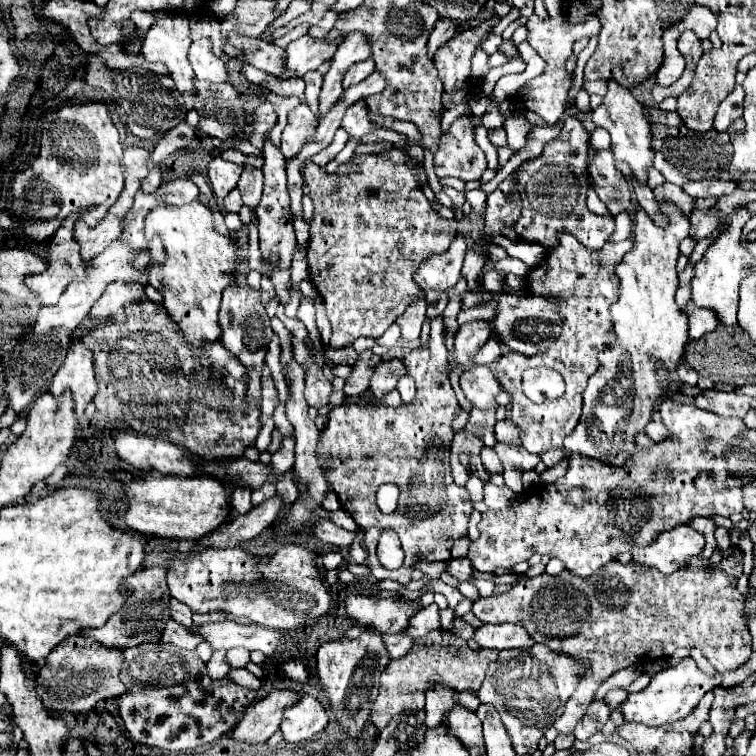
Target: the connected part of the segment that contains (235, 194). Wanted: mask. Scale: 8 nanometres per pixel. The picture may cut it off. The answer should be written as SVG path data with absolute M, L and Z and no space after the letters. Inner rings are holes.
M233 188L233 192L223 200L223 206L227 212L239 212L239 208L243 206L243 200L241 200L241 192L237 188Z

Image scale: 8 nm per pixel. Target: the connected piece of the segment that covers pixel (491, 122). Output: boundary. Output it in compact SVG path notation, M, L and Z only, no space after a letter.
M489 96L489 110L485 112L485 116L481 118L481 124L483 126L487 126L487 128L501 128L503 124L505 124L505 116L499 112L499 106L493 106L495 104L495 98L493 96Z

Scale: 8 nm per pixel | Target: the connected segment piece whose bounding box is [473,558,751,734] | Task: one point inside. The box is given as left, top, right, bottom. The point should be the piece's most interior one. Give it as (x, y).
(618, 617)

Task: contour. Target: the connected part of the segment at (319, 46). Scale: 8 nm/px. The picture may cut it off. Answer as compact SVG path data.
M309 36L297 38L287 46L285 68L295 74L295 78L303 78L305 72L317 70L325 60L333 56L337 44L327 44L325 40L313 40Z

